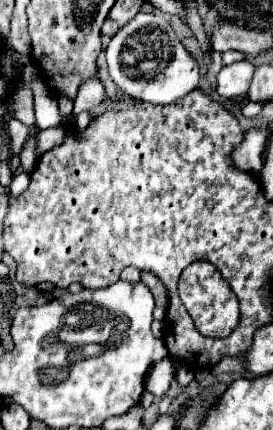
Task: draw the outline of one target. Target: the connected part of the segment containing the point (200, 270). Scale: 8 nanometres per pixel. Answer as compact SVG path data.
M195 261L181 273L179 297L197 329L207 337L227 337L239 323L239 299L233 295L229 283L221 277L217 267L209 265L209 261Z

